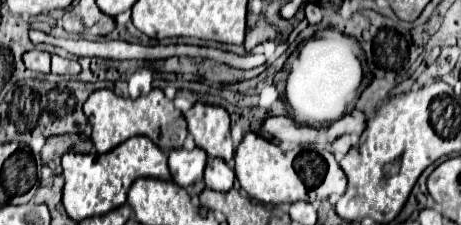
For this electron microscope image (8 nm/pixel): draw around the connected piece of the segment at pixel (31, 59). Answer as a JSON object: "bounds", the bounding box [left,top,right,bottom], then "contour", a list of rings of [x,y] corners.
{"bounds":[24,50,50,74],"contour":[[[30,50],[24,54],[24,64],[30,70],[48,74],[50,72],[50,54],[48,52],[38,52],[38,50]]]}

